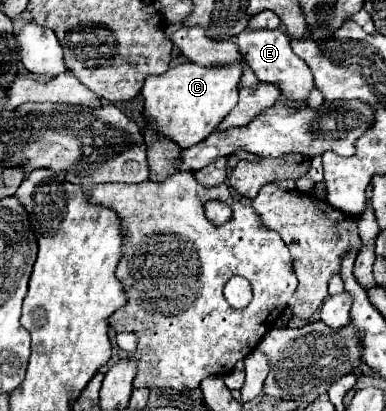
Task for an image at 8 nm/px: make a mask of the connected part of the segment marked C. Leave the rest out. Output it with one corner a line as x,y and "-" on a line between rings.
194,61
170,65
166,73
146,77
146,83
142,87
144,111
160,133
176,141
182,149
192,147
206,139
218,127
218,123
230,113
230,109
238,101
240,77
242,63
238,61
214,67
202,67

